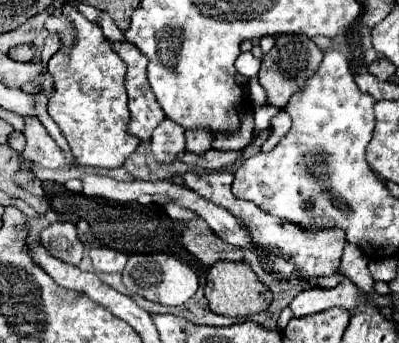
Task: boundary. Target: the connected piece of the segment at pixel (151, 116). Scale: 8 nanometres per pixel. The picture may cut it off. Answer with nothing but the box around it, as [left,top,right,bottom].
[113,43,163,139]

